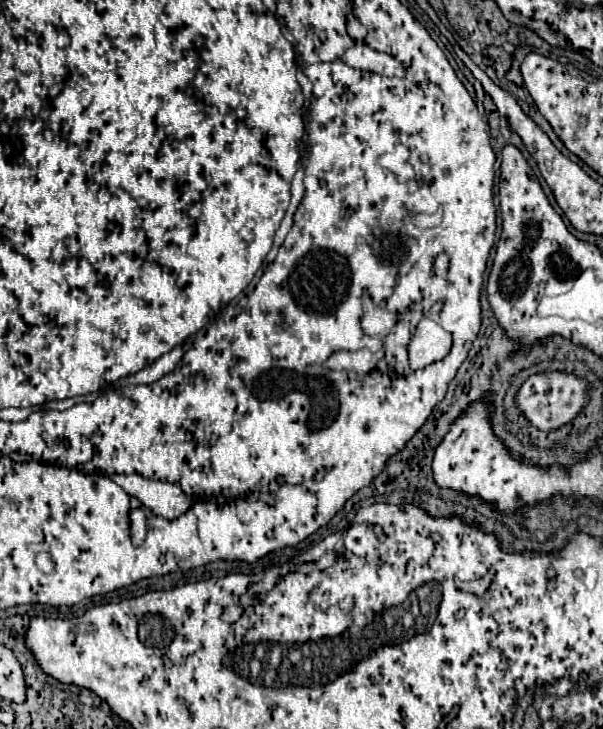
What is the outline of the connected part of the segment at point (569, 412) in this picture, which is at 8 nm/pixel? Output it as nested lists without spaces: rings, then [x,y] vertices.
[[[540,373],[533,375],[522,385],[522,389],[516,395],[518,405],[522,407],[528,421],[538,429],[554,429],[562,427],[566,421],[574,419],[580,409],[586,405],[586,383],[570,373]]]

